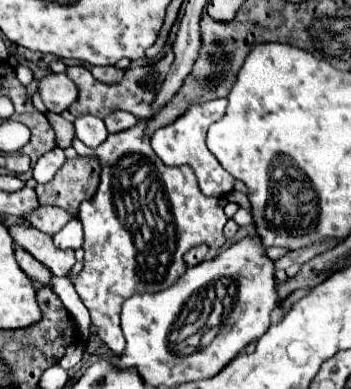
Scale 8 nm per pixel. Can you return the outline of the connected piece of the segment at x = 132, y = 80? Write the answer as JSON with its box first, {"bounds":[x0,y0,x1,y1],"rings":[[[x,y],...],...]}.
{"bounds":[67,51,173,119],"rings":[[[169,51],[161,61],[155,61],[151,65],[145,67],[133,67],[127,69],[123,79],[119,83],[101,83],[97,79],[93,79],[93,75],[85,69],[85,67],[69,67],[67,69],[67,77],[73,79],[79,87],[79,99],[69,107],[73,117],[81,117],[81,115],[95,115],[99,119],[105,119],[109,113],[113,111],[127,111],[133,113],[135,117],[147,117],[151,111],[151,99],[157,95],[157,91],[161,89],[161,81],[165,79],[169,67],[173,63],[173,51]]]}

